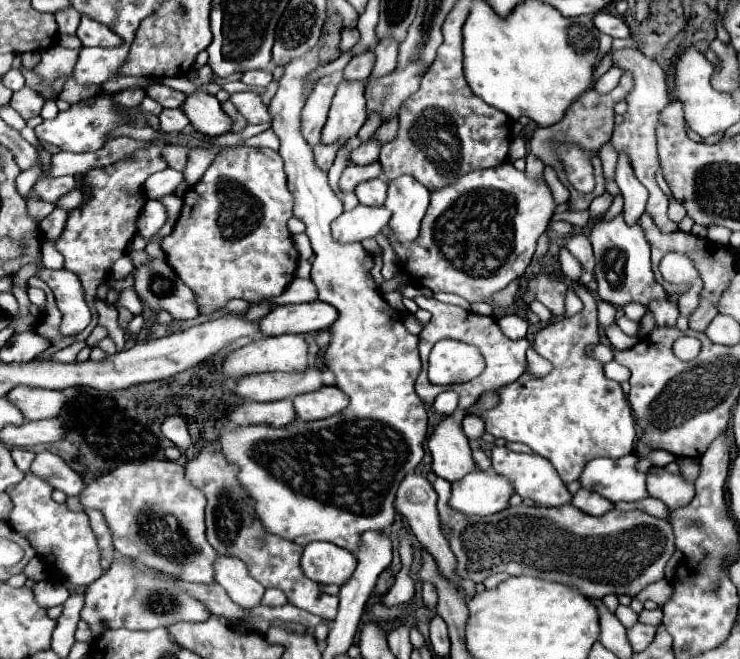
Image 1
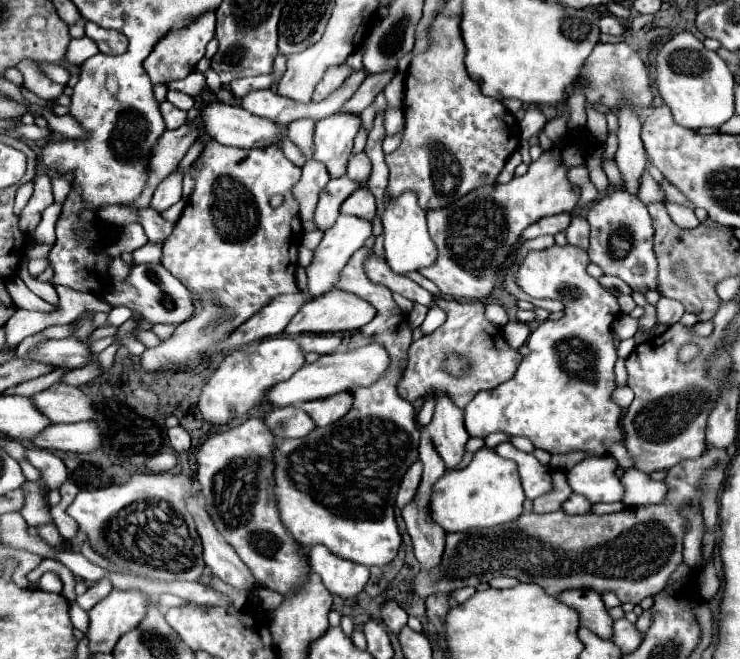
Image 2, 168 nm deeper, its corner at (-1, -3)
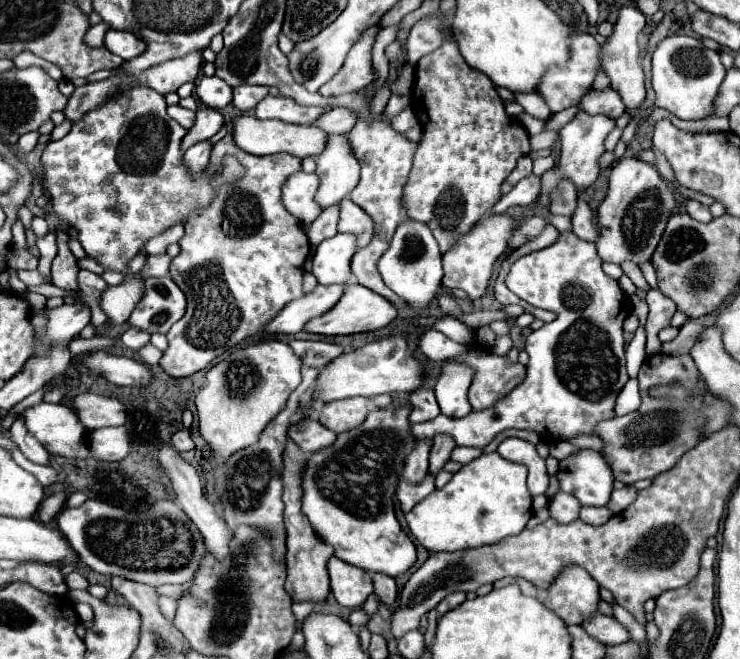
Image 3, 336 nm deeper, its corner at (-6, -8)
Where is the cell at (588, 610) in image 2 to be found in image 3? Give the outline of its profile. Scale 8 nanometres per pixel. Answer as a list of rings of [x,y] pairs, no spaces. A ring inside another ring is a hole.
[[[565,568],[545,592],[543,606],[553,610],[567,624],[581,624],[597,612],[599,586],[583,568]]]

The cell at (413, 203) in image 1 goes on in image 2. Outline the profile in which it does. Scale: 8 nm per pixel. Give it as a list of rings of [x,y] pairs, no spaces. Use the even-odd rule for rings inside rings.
[[[414,191],[402,193],[398,195],[398,199],[386,205],[386,211],[382,215],[382,227],[384,227],[384,259],[394,273],[404,275],[408,271],[418,271],[420,267],[434,263],[436,247],[428,237],[426,213],[422,211],[422,207],[418,207],[418,195],[414,195]]]

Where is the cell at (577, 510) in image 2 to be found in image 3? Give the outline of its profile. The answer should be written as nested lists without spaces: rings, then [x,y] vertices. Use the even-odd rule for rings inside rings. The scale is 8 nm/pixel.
[[[557,492],[549,504],[549,516],[559,516],[557,522],[573,522],[579,518],[579,510],[579,500],[575,500],[575,496],[567,496],[565,492]]]

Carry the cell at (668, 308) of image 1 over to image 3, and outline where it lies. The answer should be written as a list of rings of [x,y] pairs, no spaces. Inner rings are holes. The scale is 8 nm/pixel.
[[[649,290],[645,296],[647,304],[649,304],[649,316],[647,316],[647,324],[645,324],[646,333],[646,355],[651,357],[660,353],[662,343],[657,338],[657,332],[669,326],[669,320],[673,316],[673,312],[677,310],[677,306],[663,296],[659,290]]]

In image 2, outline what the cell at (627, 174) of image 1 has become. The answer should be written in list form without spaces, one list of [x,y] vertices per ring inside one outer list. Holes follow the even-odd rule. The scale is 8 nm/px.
[[[622,107],[618,111],[620,129],[618,129],[618,151],[616,151],[616,165],[622,173],[624,187],[630,195],[638,195],[640,175],[648,163],[642,139],[640,139],[640,121],[638,115],[630,107]]]

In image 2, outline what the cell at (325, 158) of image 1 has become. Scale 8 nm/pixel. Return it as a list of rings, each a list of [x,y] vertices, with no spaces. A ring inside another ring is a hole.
[[[316,159],[306,161],[302,167],[302,179],[292,187],[292,195],[300,203],[300,217],[302,219],[312,219],[318,195],[330,181],[330,173],[326,171],[324,163],[318,163]]]

